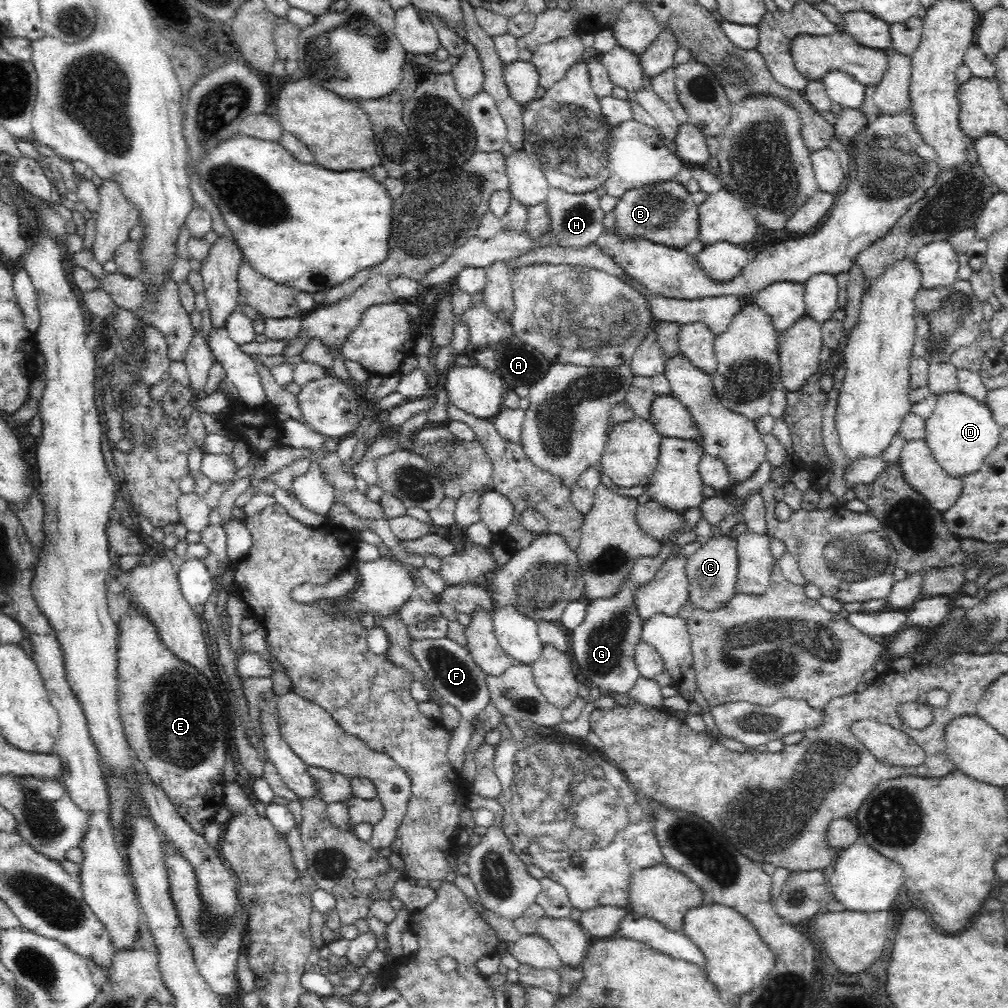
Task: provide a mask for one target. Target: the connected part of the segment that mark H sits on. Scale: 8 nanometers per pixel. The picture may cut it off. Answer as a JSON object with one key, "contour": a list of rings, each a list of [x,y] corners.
{"contour":[[[549,187],[547,199],[545,200],[545,212],[547,212],[550,222],[549,236],[551,236],[551,244],[561,246],[564,249],[579,250],[595,243],[596,239],[604,233],[602,220],[604,220],[605,212],[600,209],[599,200],[600,196],[594,190],[586,194],[566,194],[558,188]]]}

